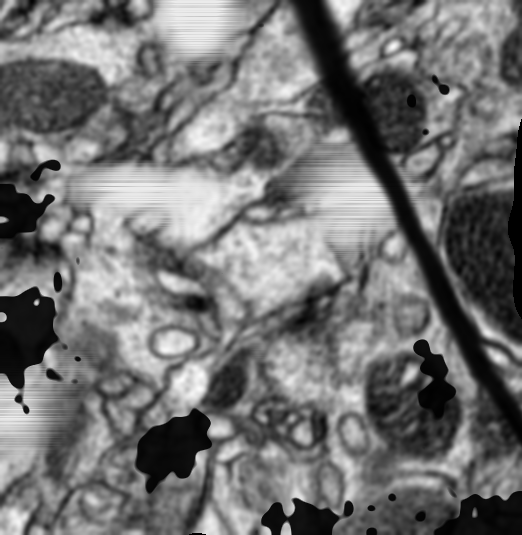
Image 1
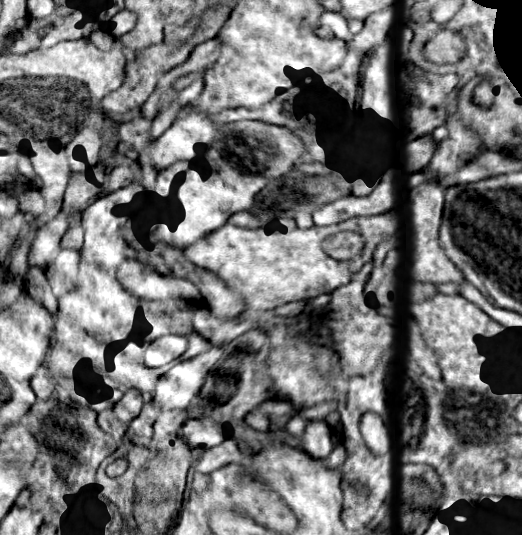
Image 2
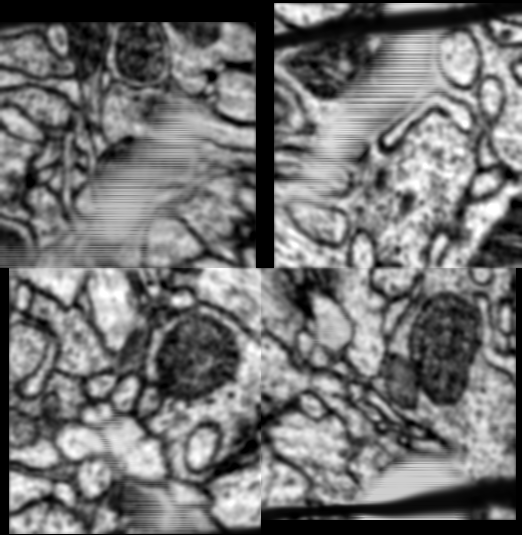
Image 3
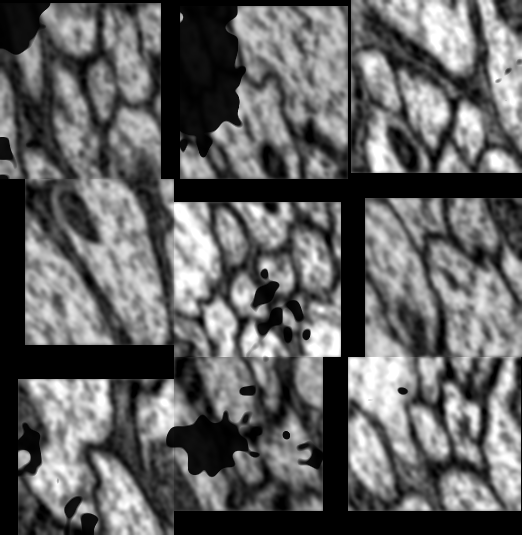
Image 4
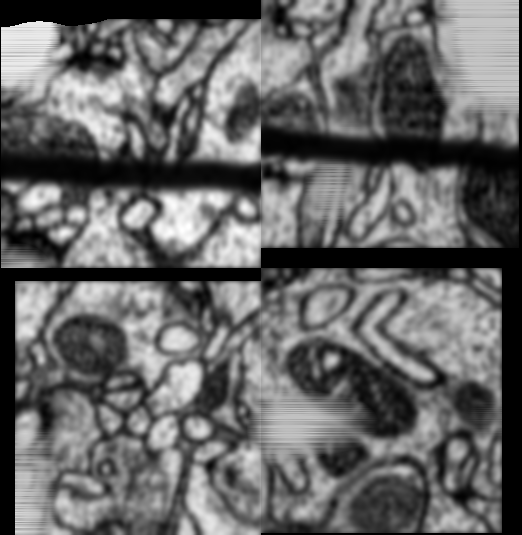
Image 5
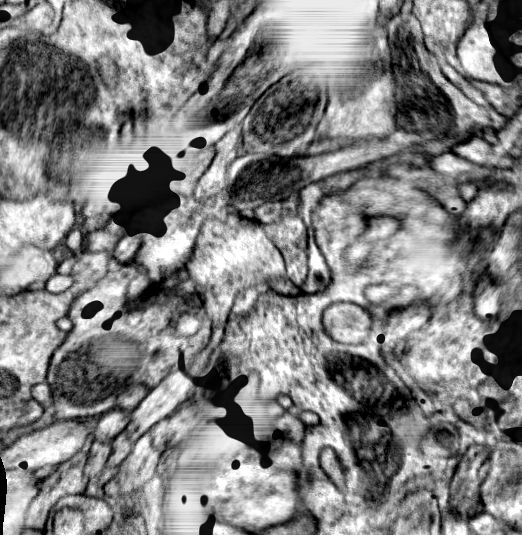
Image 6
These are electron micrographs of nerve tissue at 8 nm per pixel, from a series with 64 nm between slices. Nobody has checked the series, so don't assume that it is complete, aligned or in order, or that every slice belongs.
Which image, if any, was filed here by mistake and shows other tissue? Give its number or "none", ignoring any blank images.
4

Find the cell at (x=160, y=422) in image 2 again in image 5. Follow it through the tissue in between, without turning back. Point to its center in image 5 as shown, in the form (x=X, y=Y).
(x=164, y=432)

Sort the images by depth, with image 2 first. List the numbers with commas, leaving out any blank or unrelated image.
2, 1, 5, 3, 6

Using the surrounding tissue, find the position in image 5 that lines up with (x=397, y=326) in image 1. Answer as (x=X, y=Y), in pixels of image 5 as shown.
(x=313, y=315)

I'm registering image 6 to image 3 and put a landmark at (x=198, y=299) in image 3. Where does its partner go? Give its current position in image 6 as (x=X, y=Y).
(x=42, y=380)

